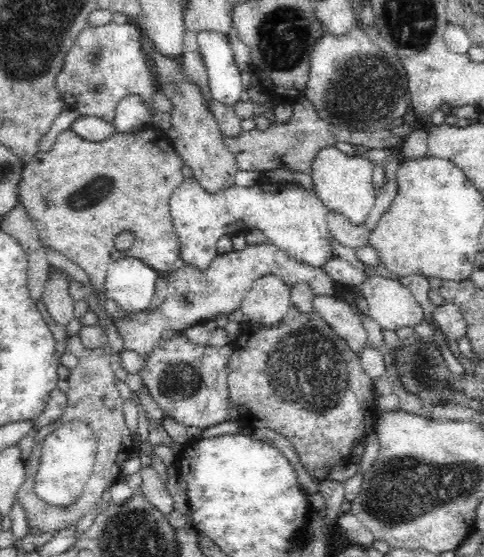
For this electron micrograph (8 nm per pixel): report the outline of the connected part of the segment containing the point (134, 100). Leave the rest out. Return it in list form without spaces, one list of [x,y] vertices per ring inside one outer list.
[[[130,94],[120,100],[116,108],[116,116],[112,120],[114,134],[122,132],[136,132],[144,126],[152,126],[152,114],[150,108],[140,100],[140,96]]]

